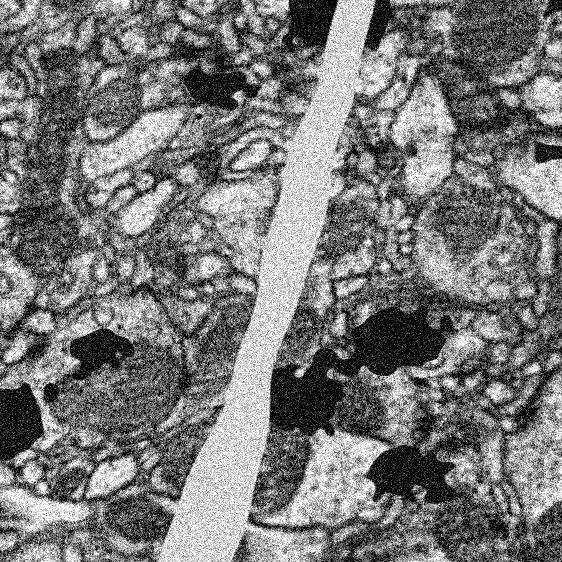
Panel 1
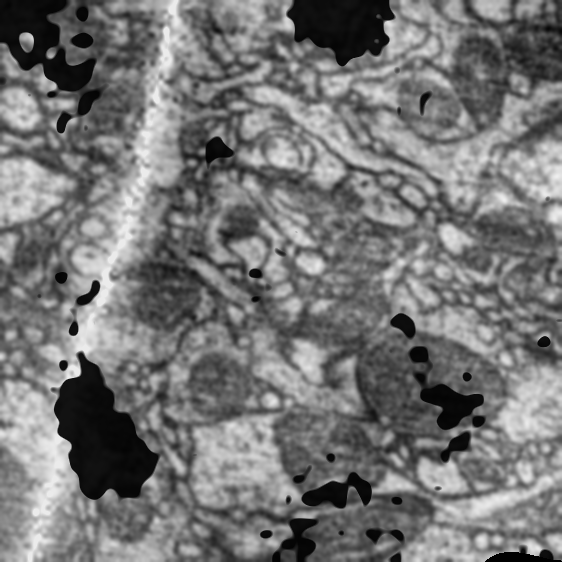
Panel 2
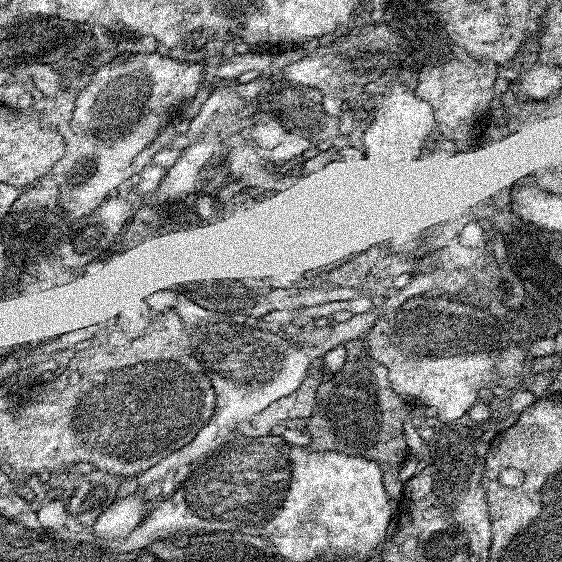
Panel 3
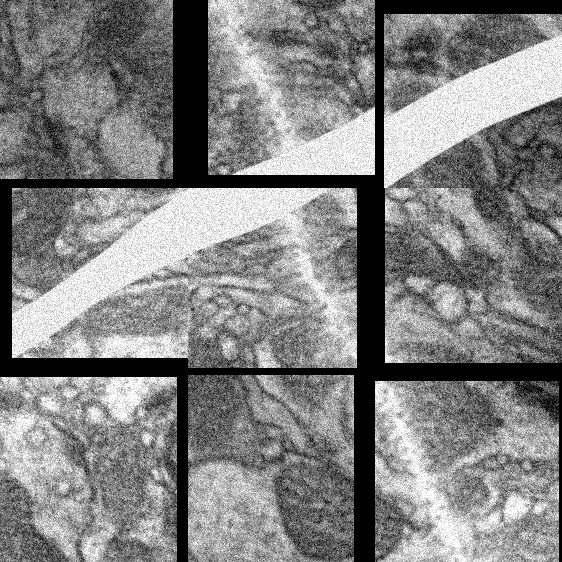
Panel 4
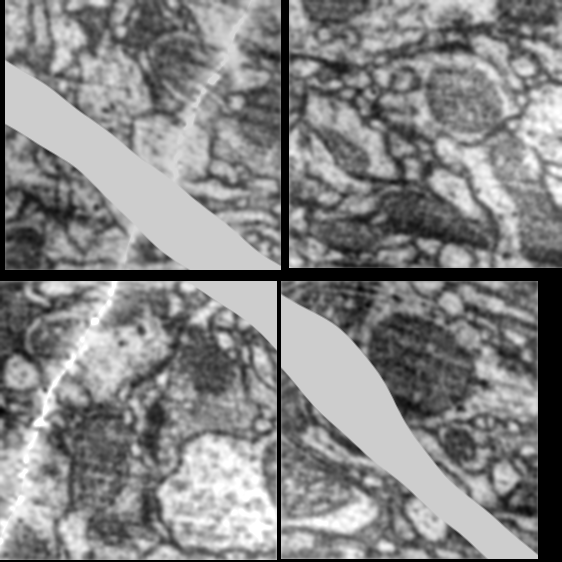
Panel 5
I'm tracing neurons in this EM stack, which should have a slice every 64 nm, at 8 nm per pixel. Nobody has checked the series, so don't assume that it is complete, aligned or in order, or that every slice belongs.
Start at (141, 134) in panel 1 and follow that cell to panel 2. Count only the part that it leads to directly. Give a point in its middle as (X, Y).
(461, 168)

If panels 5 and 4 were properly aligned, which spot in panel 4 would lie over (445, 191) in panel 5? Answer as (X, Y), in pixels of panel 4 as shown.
(436, 234)

